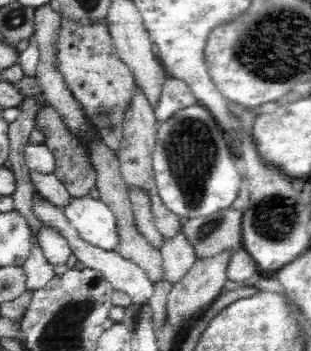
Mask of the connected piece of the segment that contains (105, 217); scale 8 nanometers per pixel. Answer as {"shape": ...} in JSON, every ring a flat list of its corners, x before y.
{"shape":[[89,195,71,197,63,210,70,225,86,243,104,251,116,251,120,241,116,216,101,199]]}

